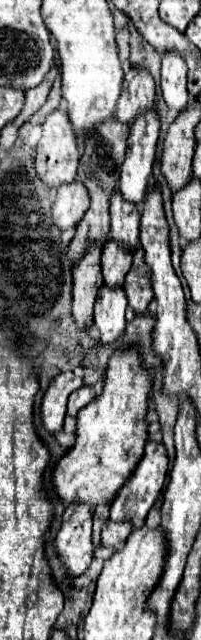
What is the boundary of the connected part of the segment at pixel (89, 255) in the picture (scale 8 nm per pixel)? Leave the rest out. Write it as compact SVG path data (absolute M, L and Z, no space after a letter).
M91 245L91 249L83 255L83 261L79 261L73 269L73 317L79 327L93 317L95 297L103 283L101 249L101 245Z

